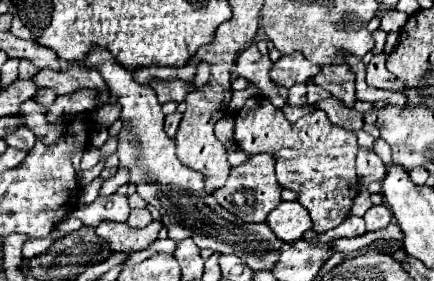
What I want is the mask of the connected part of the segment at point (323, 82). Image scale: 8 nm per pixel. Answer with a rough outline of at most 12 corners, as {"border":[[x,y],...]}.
{"border":[[324,64],[314,80],[346,108],[354,106],[354,72]]}

